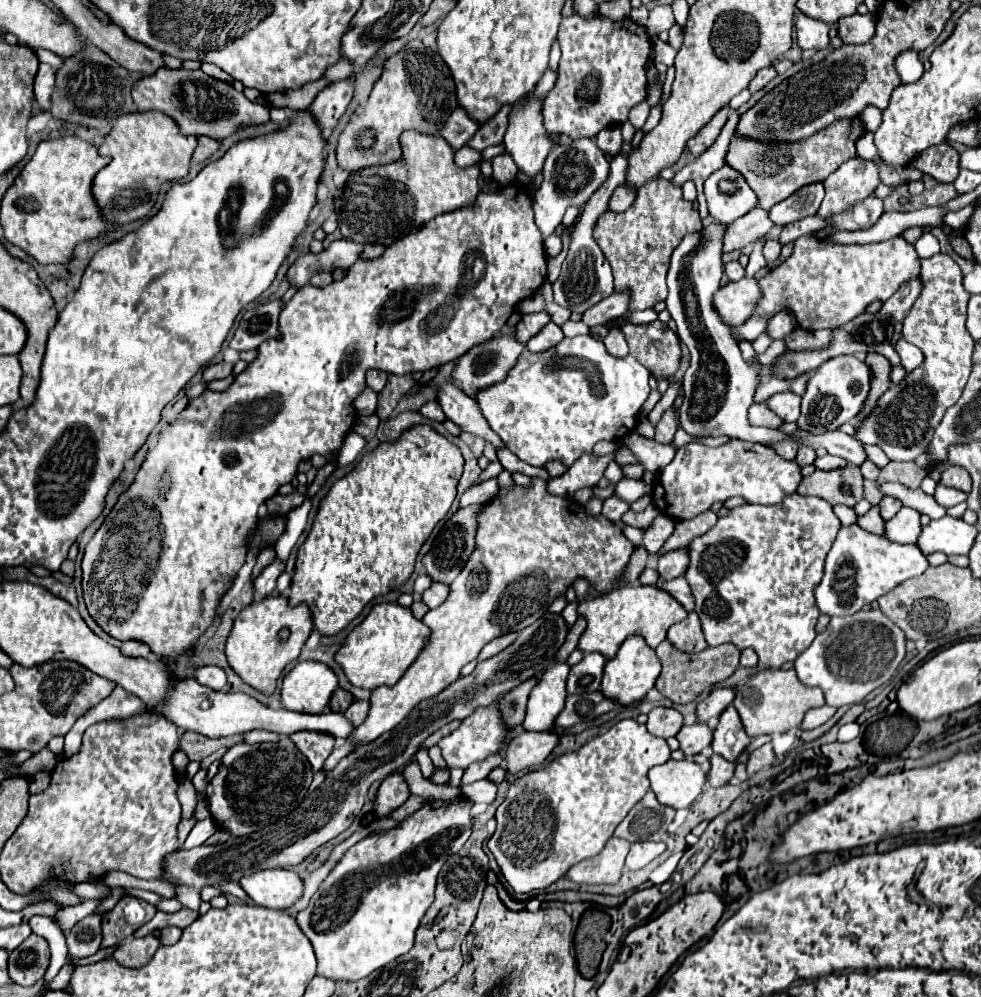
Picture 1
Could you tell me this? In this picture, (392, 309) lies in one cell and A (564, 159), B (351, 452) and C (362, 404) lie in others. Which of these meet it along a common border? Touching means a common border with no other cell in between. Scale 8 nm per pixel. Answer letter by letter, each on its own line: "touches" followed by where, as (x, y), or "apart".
A: touches (534, 219)
B: touches (343, 441)
C: touches (354, 399)

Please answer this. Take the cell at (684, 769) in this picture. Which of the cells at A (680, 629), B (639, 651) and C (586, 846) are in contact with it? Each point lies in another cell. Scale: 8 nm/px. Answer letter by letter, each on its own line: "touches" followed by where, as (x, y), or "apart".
A: apart
B: apart
C: touches (651, 768)

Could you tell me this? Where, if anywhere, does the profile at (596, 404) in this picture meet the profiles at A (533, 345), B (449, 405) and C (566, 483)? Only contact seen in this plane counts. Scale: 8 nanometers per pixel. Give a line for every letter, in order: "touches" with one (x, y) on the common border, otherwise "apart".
A: touches (543, 350)
B: touches (488, 424)
C: touches (578, 458)

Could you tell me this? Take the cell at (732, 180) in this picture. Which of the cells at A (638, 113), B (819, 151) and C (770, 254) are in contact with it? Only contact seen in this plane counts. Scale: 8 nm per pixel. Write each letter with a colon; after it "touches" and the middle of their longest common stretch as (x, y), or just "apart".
A: apart
B: touches (745, 181)
C: apart

